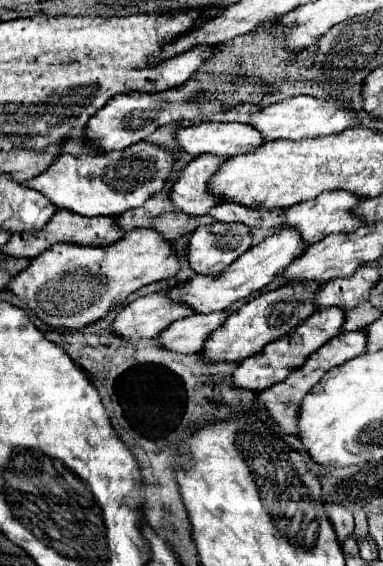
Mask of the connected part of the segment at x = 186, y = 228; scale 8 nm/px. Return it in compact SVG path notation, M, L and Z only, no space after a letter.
M173 212L173 214L163 214L159 216L151 226L161 232L167 240L177 240L185 234L191 234L193 230L197 230L199 226L209 226L215 224L217 220L213 220L211 216L185 216L183 212Z

